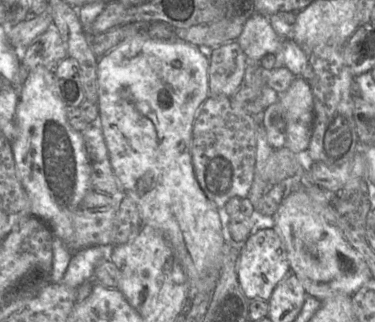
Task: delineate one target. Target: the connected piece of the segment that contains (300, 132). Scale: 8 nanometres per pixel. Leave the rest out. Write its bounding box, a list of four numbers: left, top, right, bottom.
[278,77,313,153]

